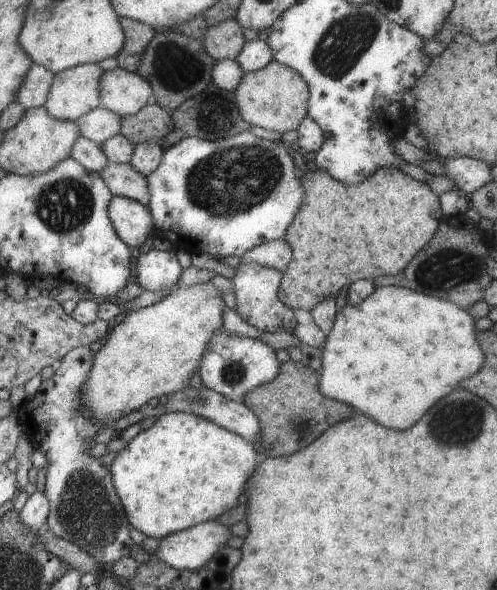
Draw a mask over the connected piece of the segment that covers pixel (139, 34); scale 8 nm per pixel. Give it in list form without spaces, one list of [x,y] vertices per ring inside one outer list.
[[[119,17],[119,22],[125,33],[125,40],[123,48],[116,56],[118,66],[137,73],[143,53],[151,38],[155,36],[155,28],[129,17]]]

